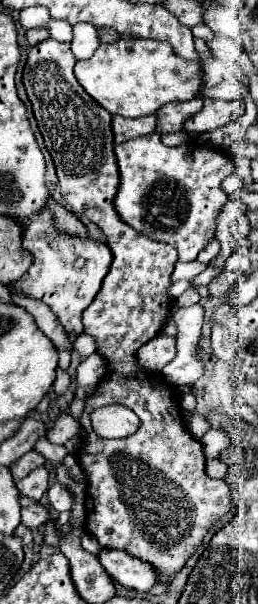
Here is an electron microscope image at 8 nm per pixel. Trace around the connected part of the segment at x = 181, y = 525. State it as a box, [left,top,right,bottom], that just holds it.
[23,39,231,581]

